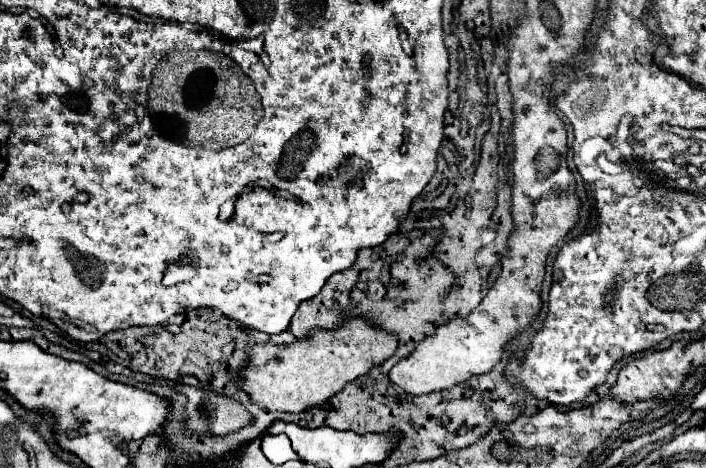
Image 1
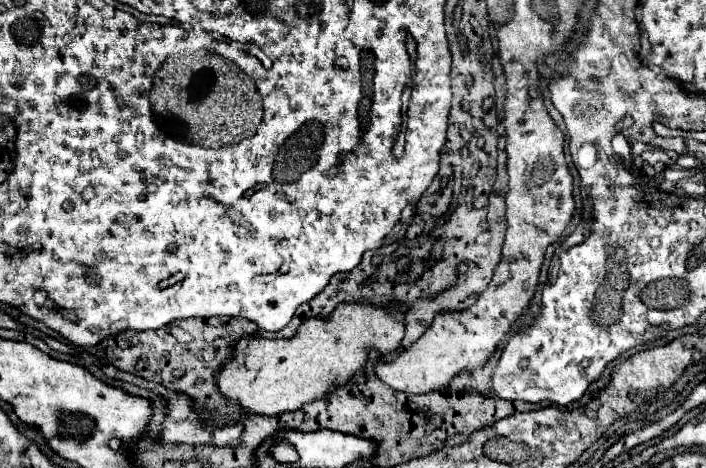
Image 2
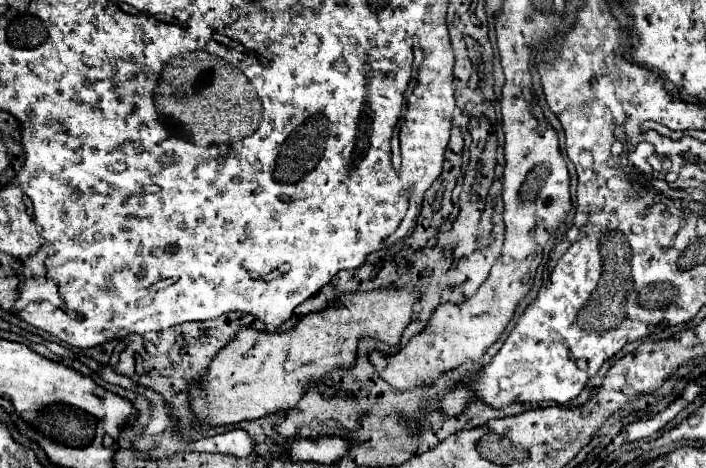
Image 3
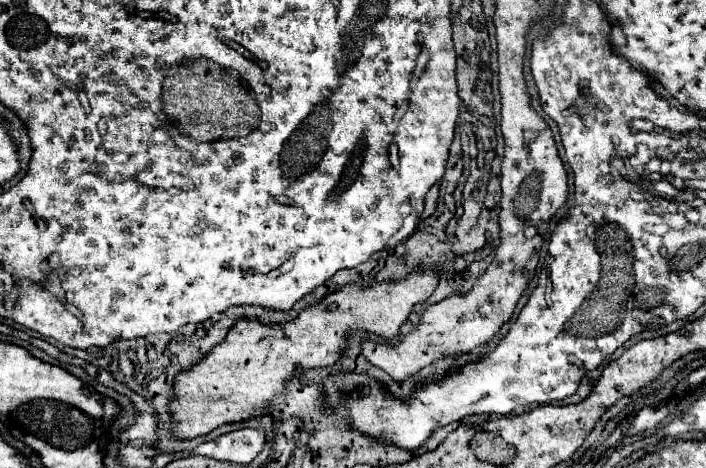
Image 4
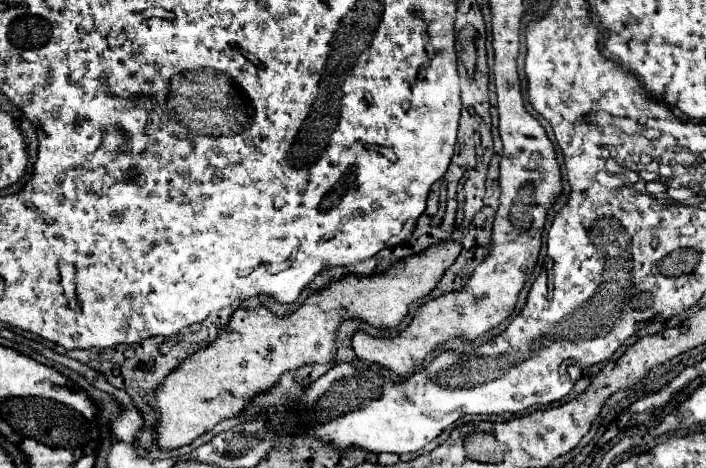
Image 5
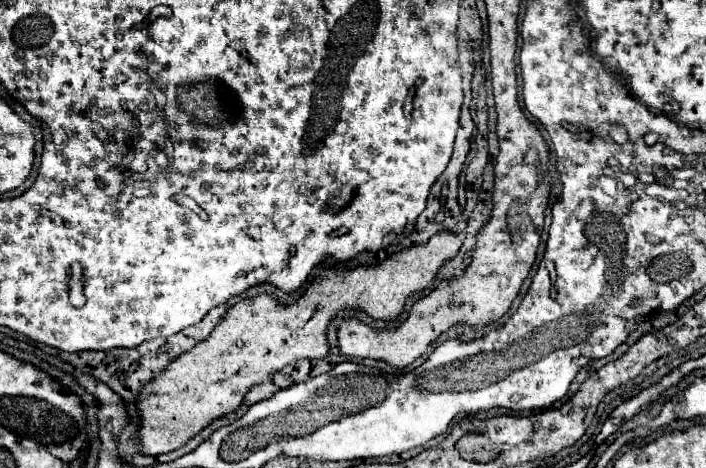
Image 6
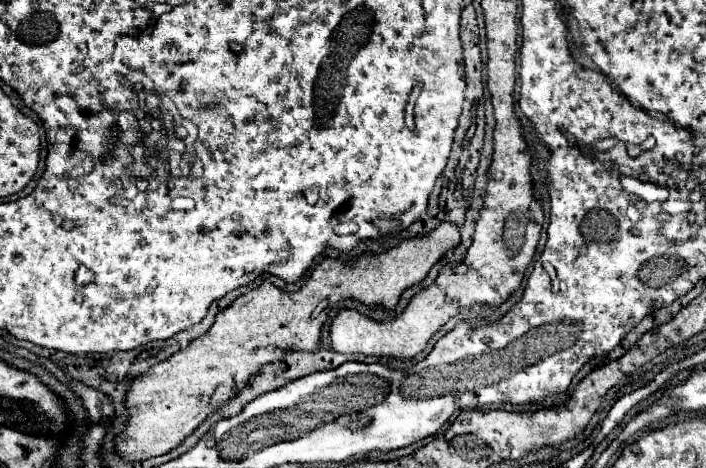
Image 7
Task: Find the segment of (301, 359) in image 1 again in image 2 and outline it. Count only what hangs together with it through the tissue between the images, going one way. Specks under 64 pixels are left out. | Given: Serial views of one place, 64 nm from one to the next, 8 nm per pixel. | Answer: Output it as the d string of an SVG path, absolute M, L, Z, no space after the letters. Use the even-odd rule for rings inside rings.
M340 304L328 320L304 320L296 336L290 340L266 340L266 338L248 338L240 340L234 350L234 360L226 360L222 372L216 376L218 388L230 398L238 400L240 406L254 414L284 414L300 410L320 396L328 396L336 386L346 384L358 370L368 362L368 352L376 350L380 354L394 352L400 346L404 336L402 308L390 306L386 312L382 308L372 308L370 304Z

